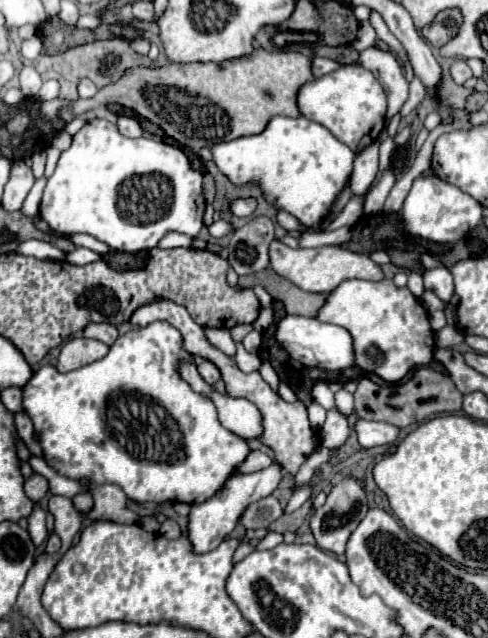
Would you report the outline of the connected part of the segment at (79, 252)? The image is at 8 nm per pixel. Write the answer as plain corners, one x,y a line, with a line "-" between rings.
77,246
73,250
73,254
67,254
67,262
77,264
77,266
83,266
83,264
89,264
89,262
97,262
97,260
103,260
103,256
93,252
93,250
89,250
89,248
83,248
83,246

